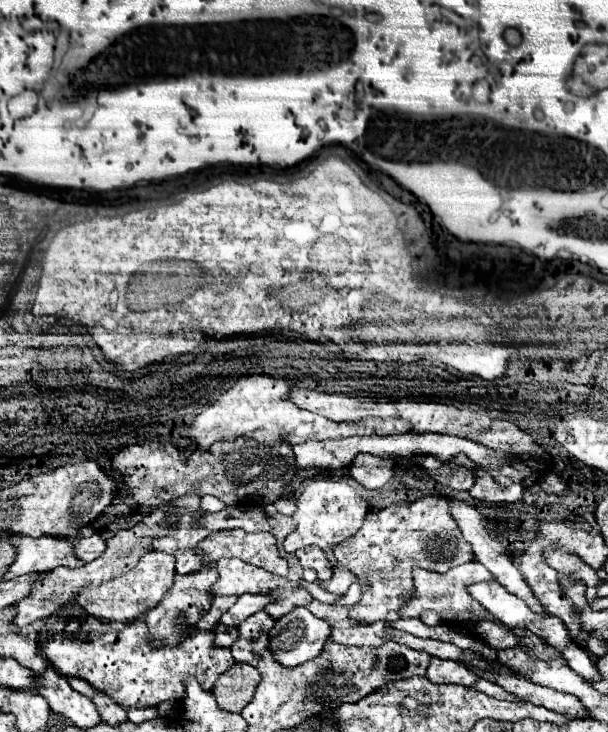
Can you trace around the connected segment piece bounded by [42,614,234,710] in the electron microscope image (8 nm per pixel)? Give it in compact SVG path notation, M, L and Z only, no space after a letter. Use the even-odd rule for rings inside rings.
M142 614L120 632L94 636L94 640L74 640L72 634L52 636L42 642L42 654L62 676L78 676L90 682L94 688L108 694L124 710L130 708L154 708L162 702L174 702L186 694L186 676L194 676L204 692L210 692L224 672L234 666L230 648L214 648L212 630L196 630L186 638L186 644L176 648L152 650L148 642L148 628Z

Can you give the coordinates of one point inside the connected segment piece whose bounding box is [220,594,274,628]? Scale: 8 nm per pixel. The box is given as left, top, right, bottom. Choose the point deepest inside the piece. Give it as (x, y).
(248, 604)

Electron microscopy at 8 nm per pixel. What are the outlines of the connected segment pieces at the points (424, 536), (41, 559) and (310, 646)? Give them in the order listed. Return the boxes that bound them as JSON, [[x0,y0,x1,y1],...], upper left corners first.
[[334,496,474,622],[6,536,84,576],[270,608,330,666]]

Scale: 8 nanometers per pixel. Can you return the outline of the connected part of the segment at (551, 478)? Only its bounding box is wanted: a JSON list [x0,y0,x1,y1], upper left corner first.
[540,472,566,496]

